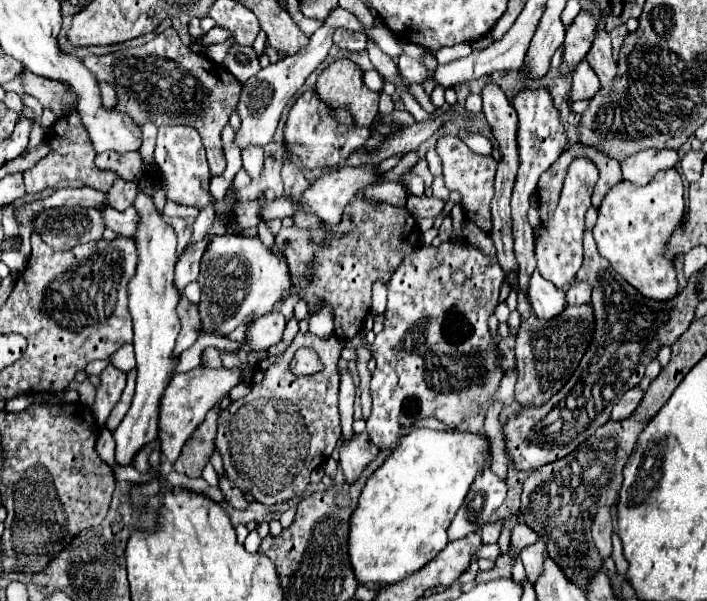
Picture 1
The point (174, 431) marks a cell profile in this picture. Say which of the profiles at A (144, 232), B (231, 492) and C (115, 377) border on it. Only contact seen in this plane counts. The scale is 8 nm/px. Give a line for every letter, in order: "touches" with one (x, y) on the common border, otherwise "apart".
A: touches (159, 405)
B: apart
C: apart

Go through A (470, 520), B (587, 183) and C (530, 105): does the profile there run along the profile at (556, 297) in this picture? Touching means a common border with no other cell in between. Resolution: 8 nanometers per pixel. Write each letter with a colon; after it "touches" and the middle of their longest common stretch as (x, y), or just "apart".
A: apart
B: touches (548, 280)
C: touches (528, 283)

